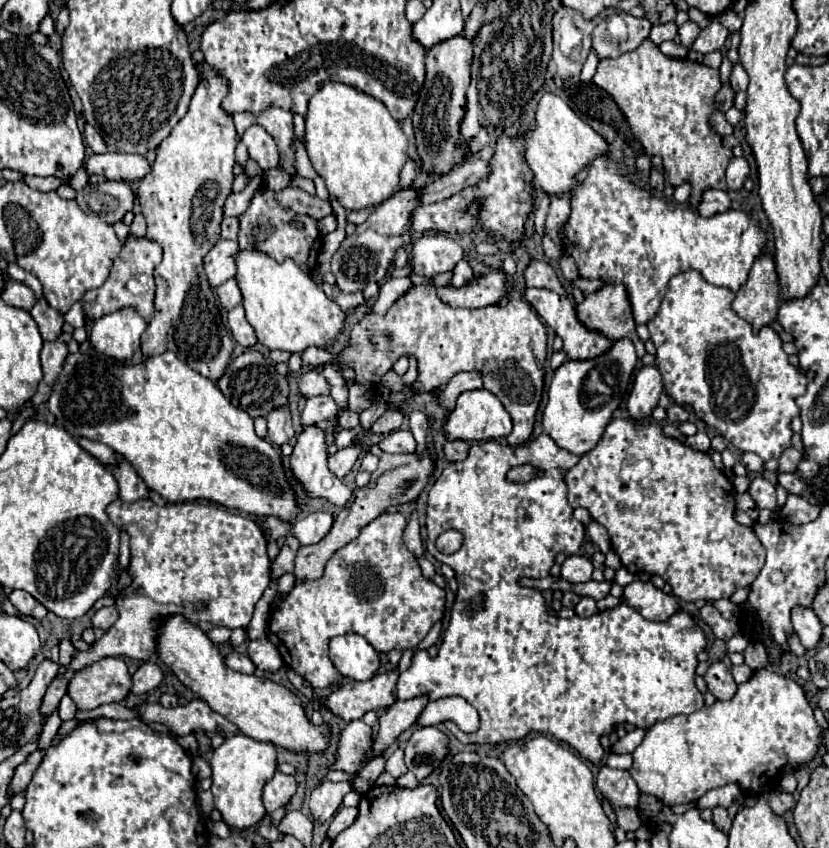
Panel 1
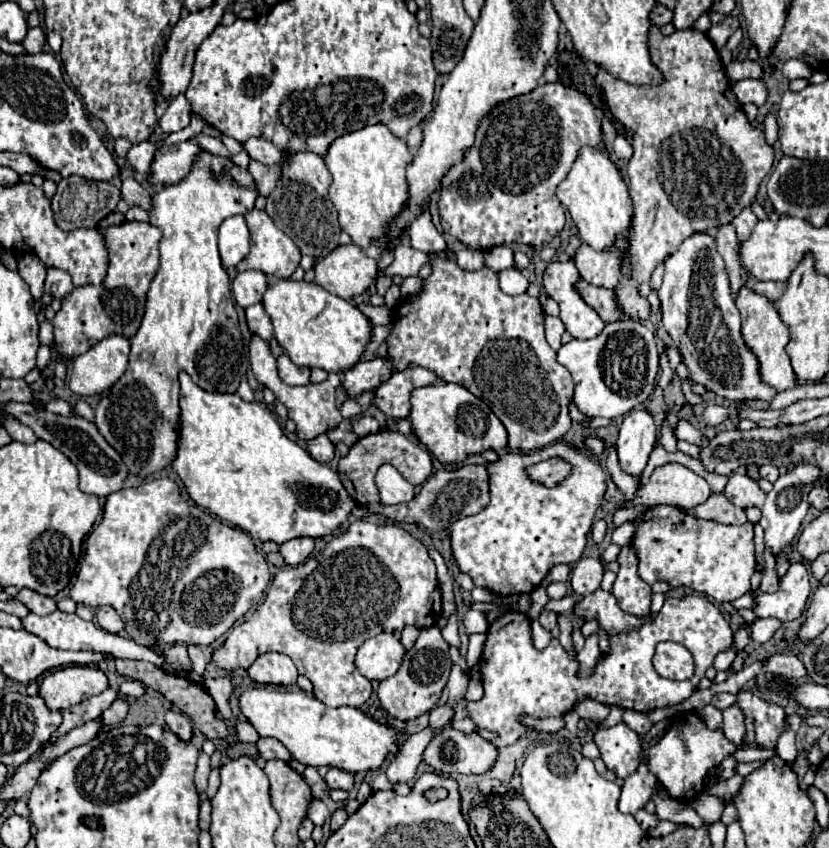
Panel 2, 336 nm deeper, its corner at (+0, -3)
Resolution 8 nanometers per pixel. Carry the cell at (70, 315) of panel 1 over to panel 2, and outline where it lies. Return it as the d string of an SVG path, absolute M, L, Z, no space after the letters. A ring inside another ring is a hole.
M48 268L44 292L48 292L54 298L64 298L72 288L74 288L74 284L72 284L72 278L68 276L68 272L58 270L58 268Z

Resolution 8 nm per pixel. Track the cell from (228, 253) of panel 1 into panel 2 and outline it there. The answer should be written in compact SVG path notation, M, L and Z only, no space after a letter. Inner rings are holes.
M244 216L226 218L220 226L220 258L224 268L236 266L250 250L250 232L246 228Z

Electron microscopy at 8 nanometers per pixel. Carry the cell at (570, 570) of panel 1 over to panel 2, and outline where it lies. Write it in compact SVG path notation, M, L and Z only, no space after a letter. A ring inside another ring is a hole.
M582 558L572 568L572 578L570 578L572 590L578 596L592 594L592 592L596 592L600 588L602 576L604 576L604 566L602 566L600 560L596 560L596 558Z

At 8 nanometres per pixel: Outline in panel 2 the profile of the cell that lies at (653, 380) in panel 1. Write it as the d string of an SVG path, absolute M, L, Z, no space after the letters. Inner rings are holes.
M634 410L622 422L620 438L616 442L620 468L638 478L646 468L648 456L656 442L656 424L648 410Z

